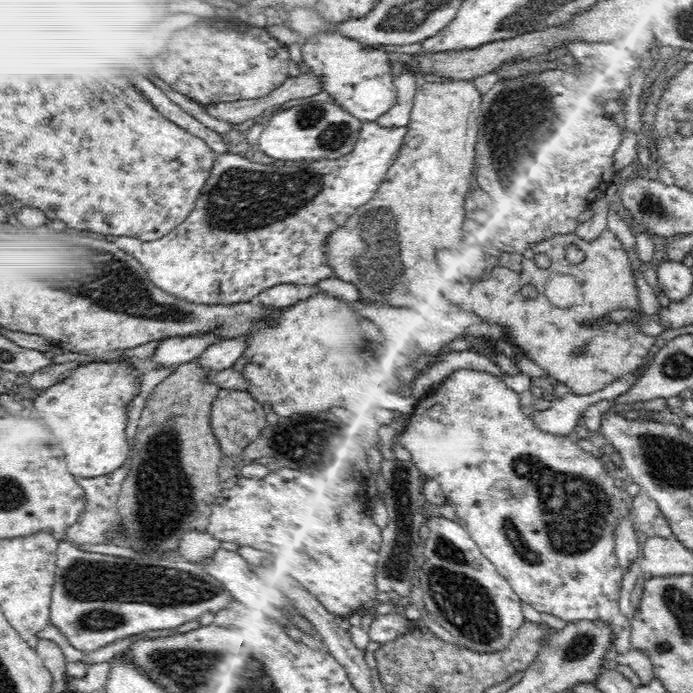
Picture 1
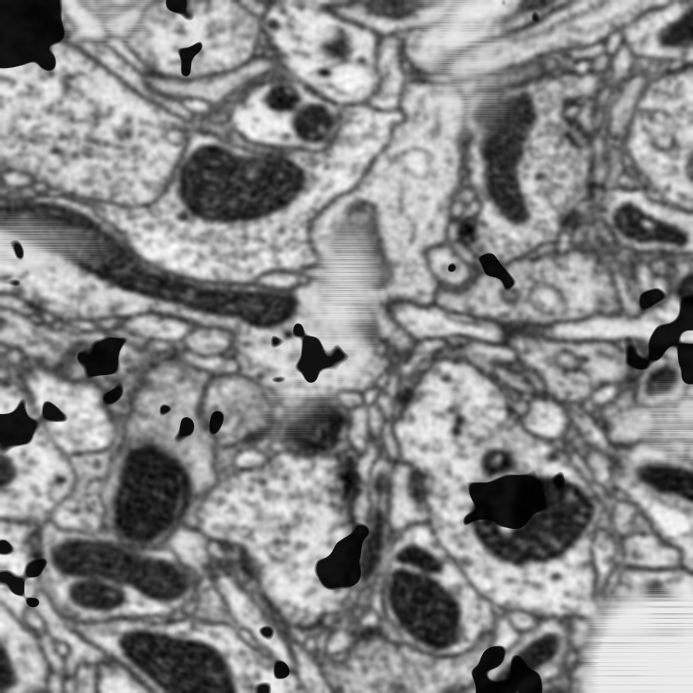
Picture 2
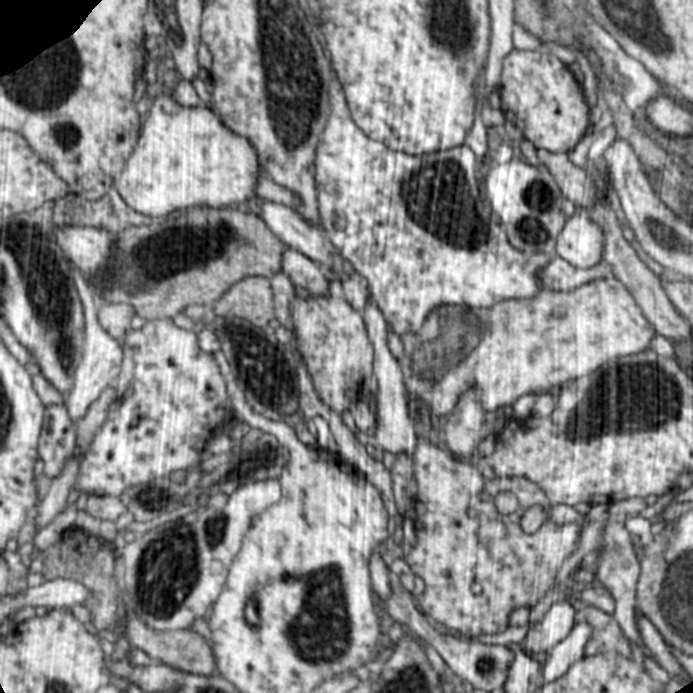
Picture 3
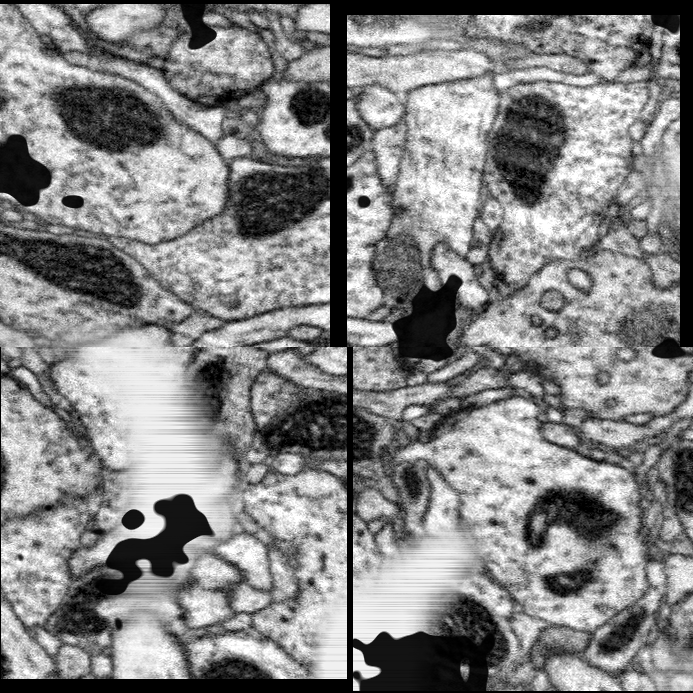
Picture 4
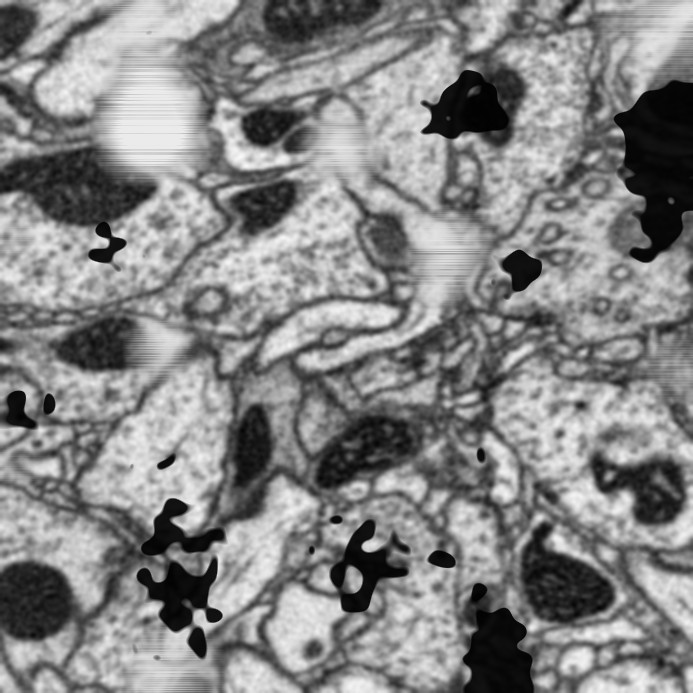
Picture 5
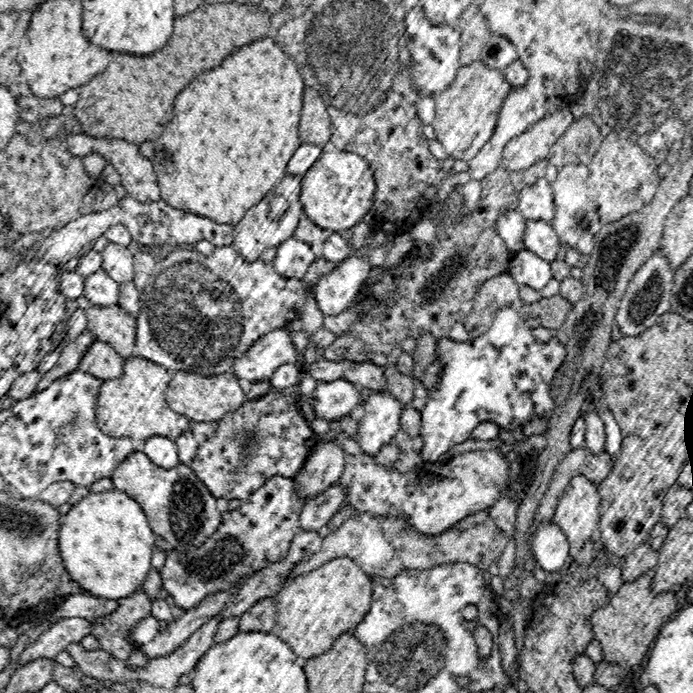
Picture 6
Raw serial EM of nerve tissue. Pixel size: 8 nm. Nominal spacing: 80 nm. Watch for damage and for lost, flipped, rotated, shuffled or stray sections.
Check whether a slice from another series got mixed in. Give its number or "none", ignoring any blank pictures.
6

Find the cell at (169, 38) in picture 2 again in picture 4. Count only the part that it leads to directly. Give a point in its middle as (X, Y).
(213, 65)

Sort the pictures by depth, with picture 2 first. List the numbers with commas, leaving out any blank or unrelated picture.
2, 1, 3, 4, 5

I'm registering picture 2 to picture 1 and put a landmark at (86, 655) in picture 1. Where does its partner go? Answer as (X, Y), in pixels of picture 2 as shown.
(84, 641)

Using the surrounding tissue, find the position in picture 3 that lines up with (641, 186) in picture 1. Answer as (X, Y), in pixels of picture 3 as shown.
(625, 519)

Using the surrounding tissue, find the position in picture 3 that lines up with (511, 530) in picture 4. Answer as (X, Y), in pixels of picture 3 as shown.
(274, 574)

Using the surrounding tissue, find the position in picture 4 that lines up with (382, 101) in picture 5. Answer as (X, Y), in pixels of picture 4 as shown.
(437, 123)

